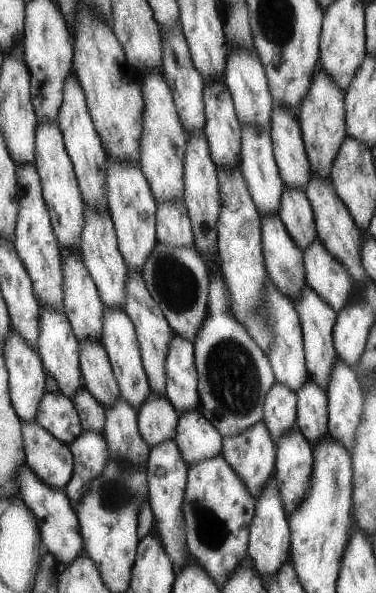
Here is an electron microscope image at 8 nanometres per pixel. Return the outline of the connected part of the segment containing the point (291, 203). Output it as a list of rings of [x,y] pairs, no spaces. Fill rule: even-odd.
[[[283,185],[277,214],[294,245],[304,253],[304,249],[317,238],[314,215],[304,191]]]

